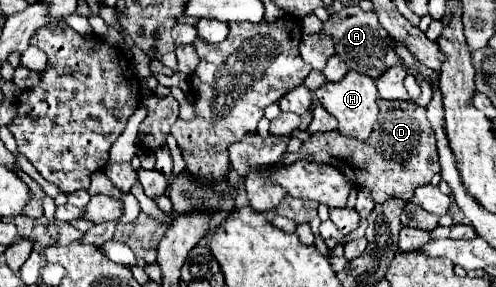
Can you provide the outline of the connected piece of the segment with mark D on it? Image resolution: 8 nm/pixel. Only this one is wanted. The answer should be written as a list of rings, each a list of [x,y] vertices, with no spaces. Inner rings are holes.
[[[380,98],[378,106],[378,120],[368,140],[358,142],[338,132],[312,134],[306,142],[302,142],[300,152],[286,152],[280,160],[280,166],[288,166],[302,160],[304,156],[310,156],[310,162],[334,166],[354,186],[368,188],[376,206],[390,198],[400,198],[408,202],[418,186],[426,186],[432,180],[432,176],[440,172],[434,130],[426,118],[426,108],[418,106],[412,100],[398,102]]]

